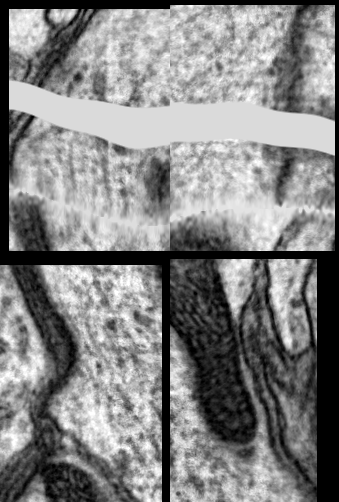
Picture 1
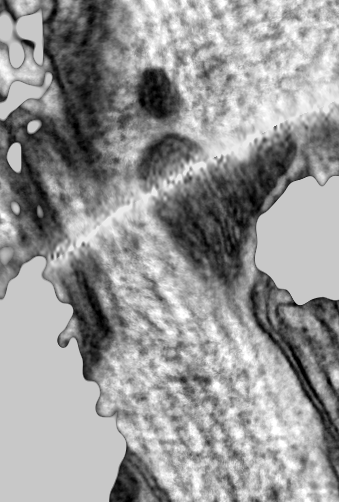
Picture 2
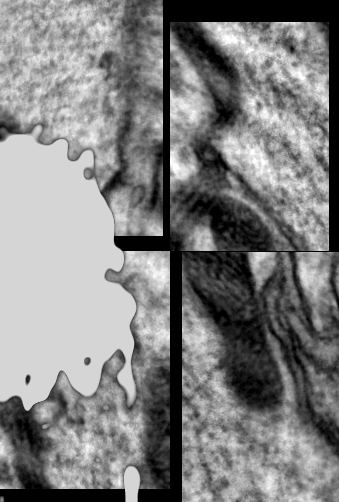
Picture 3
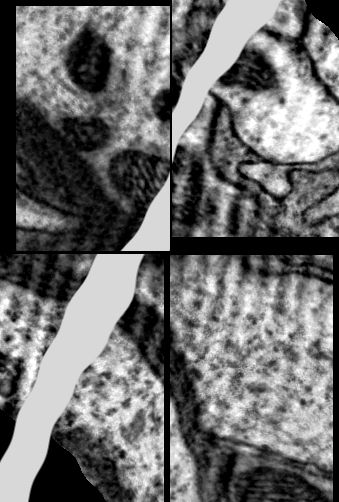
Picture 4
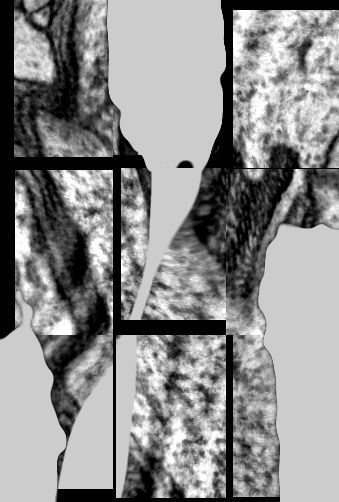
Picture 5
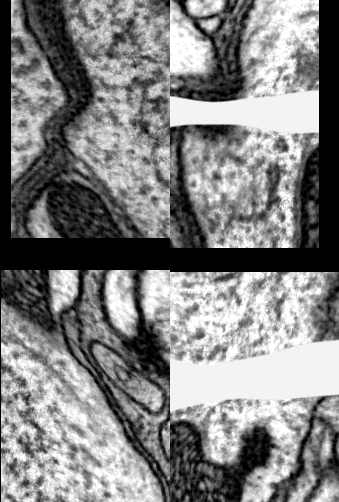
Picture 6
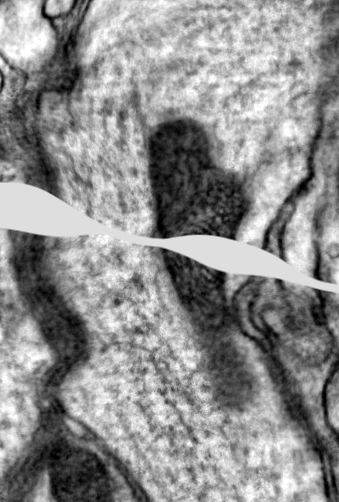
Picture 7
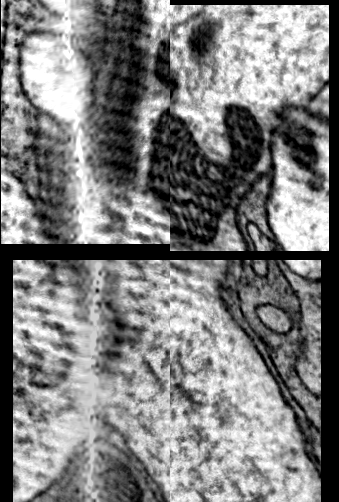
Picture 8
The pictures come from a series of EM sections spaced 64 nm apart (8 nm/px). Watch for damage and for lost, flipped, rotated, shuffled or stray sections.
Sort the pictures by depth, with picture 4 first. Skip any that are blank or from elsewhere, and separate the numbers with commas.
4, 8, 2, 5, 6, 7, 3, 1

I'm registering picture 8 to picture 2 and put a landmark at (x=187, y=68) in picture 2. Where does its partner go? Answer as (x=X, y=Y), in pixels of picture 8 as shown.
(x=181, y=40)

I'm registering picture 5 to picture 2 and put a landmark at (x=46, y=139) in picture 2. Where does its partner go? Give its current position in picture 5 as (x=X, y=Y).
(x=52, y=117)

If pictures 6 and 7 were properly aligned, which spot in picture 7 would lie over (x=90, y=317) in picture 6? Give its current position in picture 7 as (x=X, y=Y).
(x=265, y=284)

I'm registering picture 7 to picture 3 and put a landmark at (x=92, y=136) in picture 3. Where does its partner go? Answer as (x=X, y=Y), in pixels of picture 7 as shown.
(x=279, y=141)

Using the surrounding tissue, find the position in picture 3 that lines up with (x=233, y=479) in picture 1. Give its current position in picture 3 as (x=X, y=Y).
(x=260, y=448)

